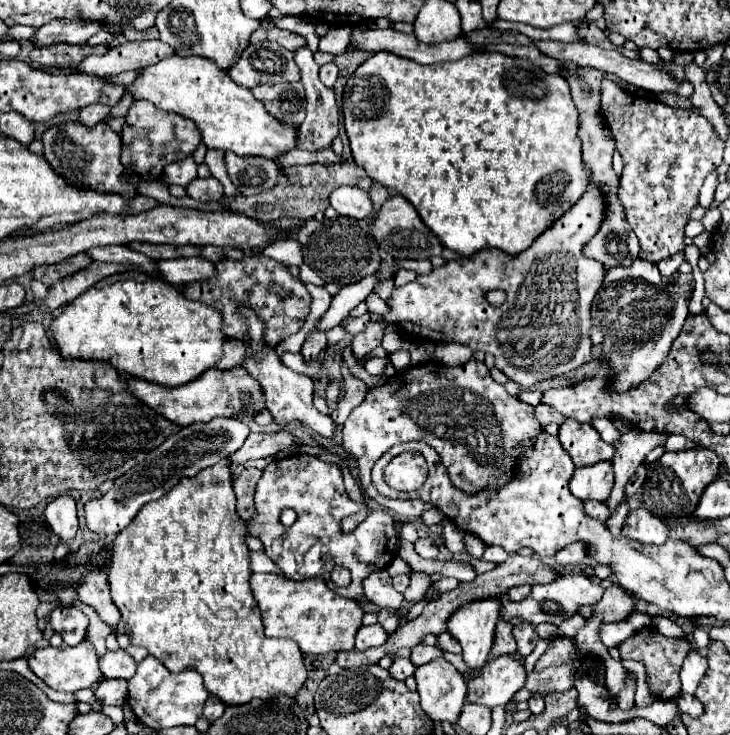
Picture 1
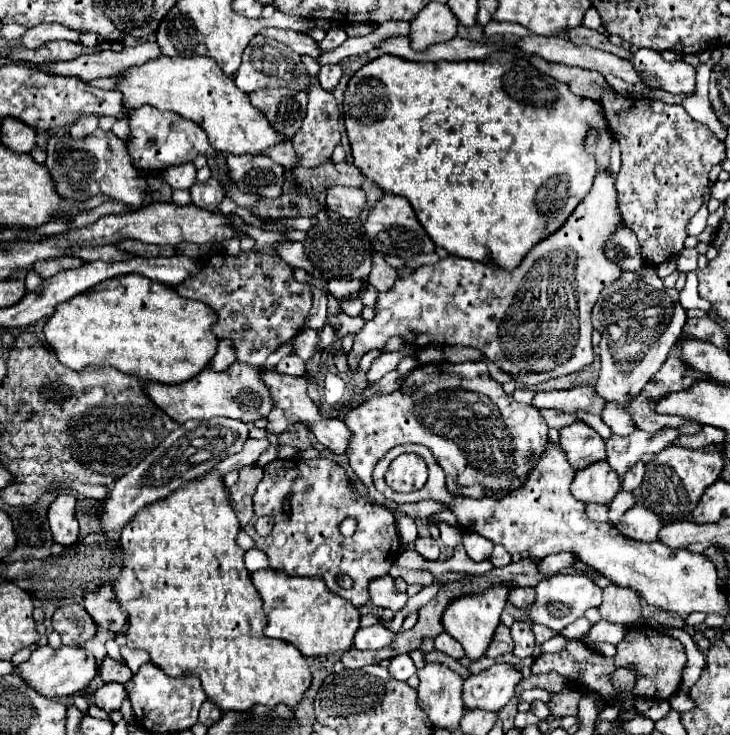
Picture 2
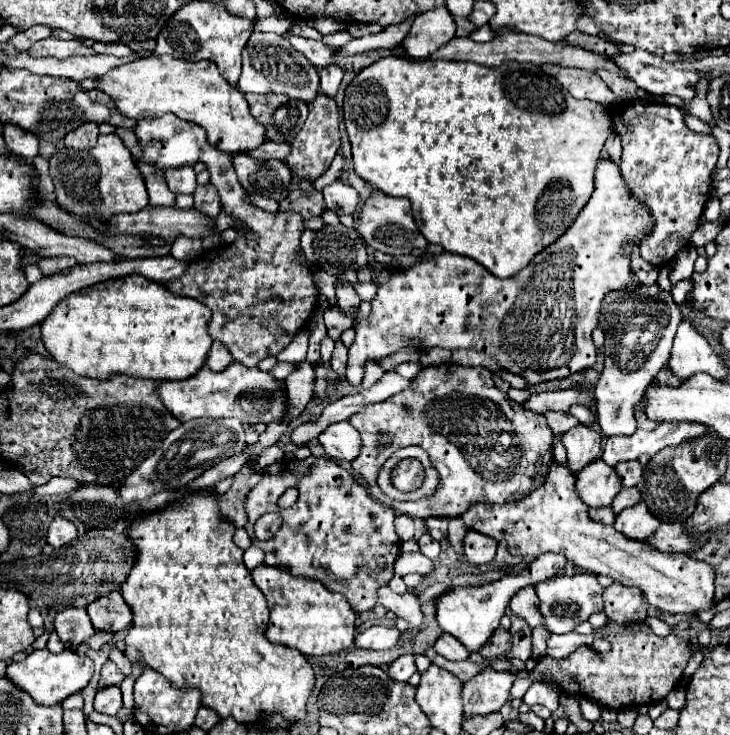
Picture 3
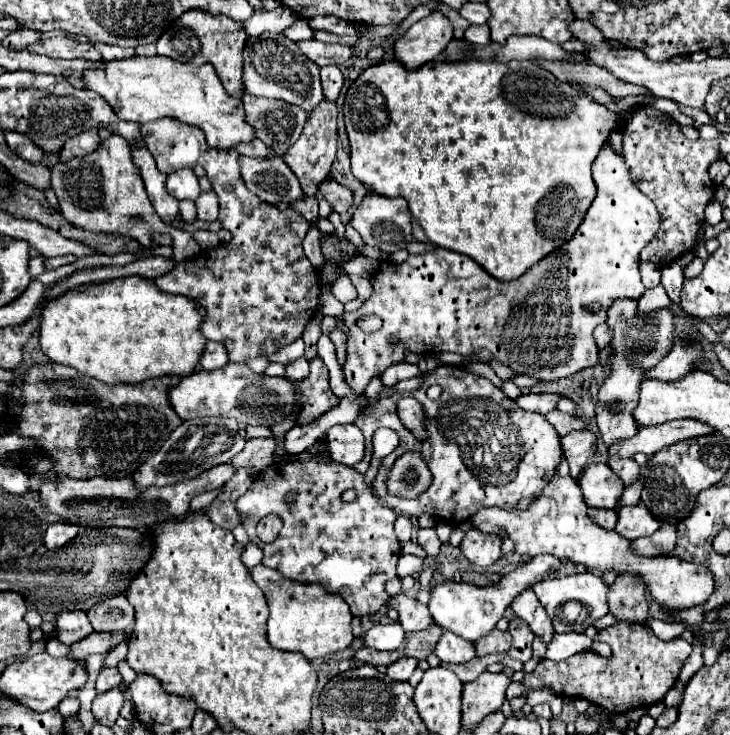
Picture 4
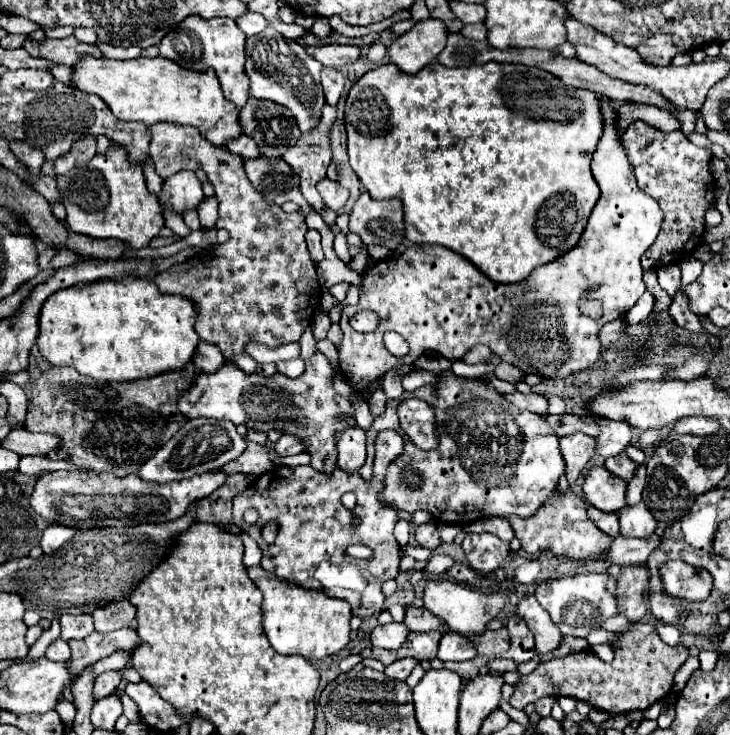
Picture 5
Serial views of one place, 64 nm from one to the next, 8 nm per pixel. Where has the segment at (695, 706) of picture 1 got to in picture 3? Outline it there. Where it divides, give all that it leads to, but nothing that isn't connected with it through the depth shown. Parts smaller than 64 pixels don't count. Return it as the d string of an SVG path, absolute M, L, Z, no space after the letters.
M678 684L668 696L666 696L666 702L668 702L668 706L670 708L674 708L674 710L680 710L680 708L684 708L684 700L686 700L686 688L682 686L682 684Z

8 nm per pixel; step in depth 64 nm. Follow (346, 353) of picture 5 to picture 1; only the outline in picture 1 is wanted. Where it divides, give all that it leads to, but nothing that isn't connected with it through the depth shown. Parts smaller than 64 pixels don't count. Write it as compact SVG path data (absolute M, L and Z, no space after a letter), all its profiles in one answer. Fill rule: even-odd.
M592 186L592 188L588 188L588 192L552 226L552 228L548 228L542 236L538 236L538 240L528 248L528 250L524 250L522 254L518 254L518 256L508 256L508 254L504 254L504 252L500 252L500 250L496 250L496 248L486 248L486 250L482 250L482 252L478 252L476 256L470 256L470 258L458 258L458 260L450 260L450 262L446 262L444 266L440 266L440 268L434 268L430 274L418 274L416 276L416 280L412 280L412 282L408 282L408 284L404 284L404 286L400 286L396 292L394 292L394 296L392 298L388 298L386 302L388 302L388 312L386 314L382 314L380 318L382 318L382 322L370 322L368 326L366 326L366 330L364 332L360 332L356 338L354 338L354 342L352 342L352 354L354 354L354 358L356 360L360 360L366 352L370 352L372 348L376 348L376 346L380 346L382 344L382 336L384 336L384 326L386 324L392 324L392 326L396 326L396 328L400 328L400 330L408 330L408 336L412 336L412 338L416 338L416 340L422 340L422 326L424 326L424 332L428 332L426 328L440 328L438 330L438 338L442 338L442 340L446 340L446 342L458 342L458 344L466 344L466 346L470 346L472 350L482 350L482 352L490 352L492 356L494 356L494 360L496 360L496 368L500 370L500 372L504 372L510 380L514 380L516 384L520 384L522 388L530 388L532 384L536 384L536 382L540 382L540 380L546 380L546 378L554 378L554 376L560 376L560 374L566 374L566 372L570 372L570 370L574 370L574 368L580 368L580 366L584 366L584 364L588 364L590 360L592 360L592 342L590 342L590 326L592 326L592 322L590 322L590 308L592 308L592 302L594 302L594 296L596 296L596 292L600 290L600 286L602 286L602 282L604 282L604 276L606 276L606 266L602 264L602 262L598 262L598 260L590 260L590 258L584 258L584 254L582 254L582 248L598 234L598 230L600 230L600 226L602 226L602 222L604 222L604 218L606 218L606 212L608 212L608 206L606 206L606 194L602 192L602 188L598 188L598 186ZM490 290L502 290L502 292L506 292L506 302L502 304L502 306L498 306L498 308L494 308L492 304L488 304L488 300L486 300L486 292L490 292Z

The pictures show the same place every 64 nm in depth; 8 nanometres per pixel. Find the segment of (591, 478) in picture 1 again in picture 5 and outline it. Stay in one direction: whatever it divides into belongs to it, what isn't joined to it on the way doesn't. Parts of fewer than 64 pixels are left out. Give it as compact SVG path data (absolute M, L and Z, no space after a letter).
M604 466L590 468L582 488L586 500L602 512L618 512L626 506L626 482L612 476Z

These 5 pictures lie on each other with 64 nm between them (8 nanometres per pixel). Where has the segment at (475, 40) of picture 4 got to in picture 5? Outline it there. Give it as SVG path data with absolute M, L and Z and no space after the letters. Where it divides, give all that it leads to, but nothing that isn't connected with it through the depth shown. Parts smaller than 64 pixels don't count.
M464 24L460 34L464 34L470 40L484 40L484 24Z

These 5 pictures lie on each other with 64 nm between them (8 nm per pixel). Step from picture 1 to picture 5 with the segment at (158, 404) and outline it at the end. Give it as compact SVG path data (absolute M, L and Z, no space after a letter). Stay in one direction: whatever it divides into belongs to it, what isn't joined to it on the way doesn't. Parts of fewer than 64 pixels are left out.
M316 352L306 360L306 370L298 378L286 378L284 374L274 374L270 378L258 374L246 374L234 364L224 364L214 374L200 374L196 388L188 396L180 398L180 412L188 418L214 418L230 420L236 426L246 424L250 430L270 432L278 430L282 434L292 434L304 444L304 452L318 460L320 468L316 472L332 474L336 468L336 436L348 428L342 416L354 418L354 406L350 398L340 396L334 390L334 376L338 370L326 360L322 352Z

